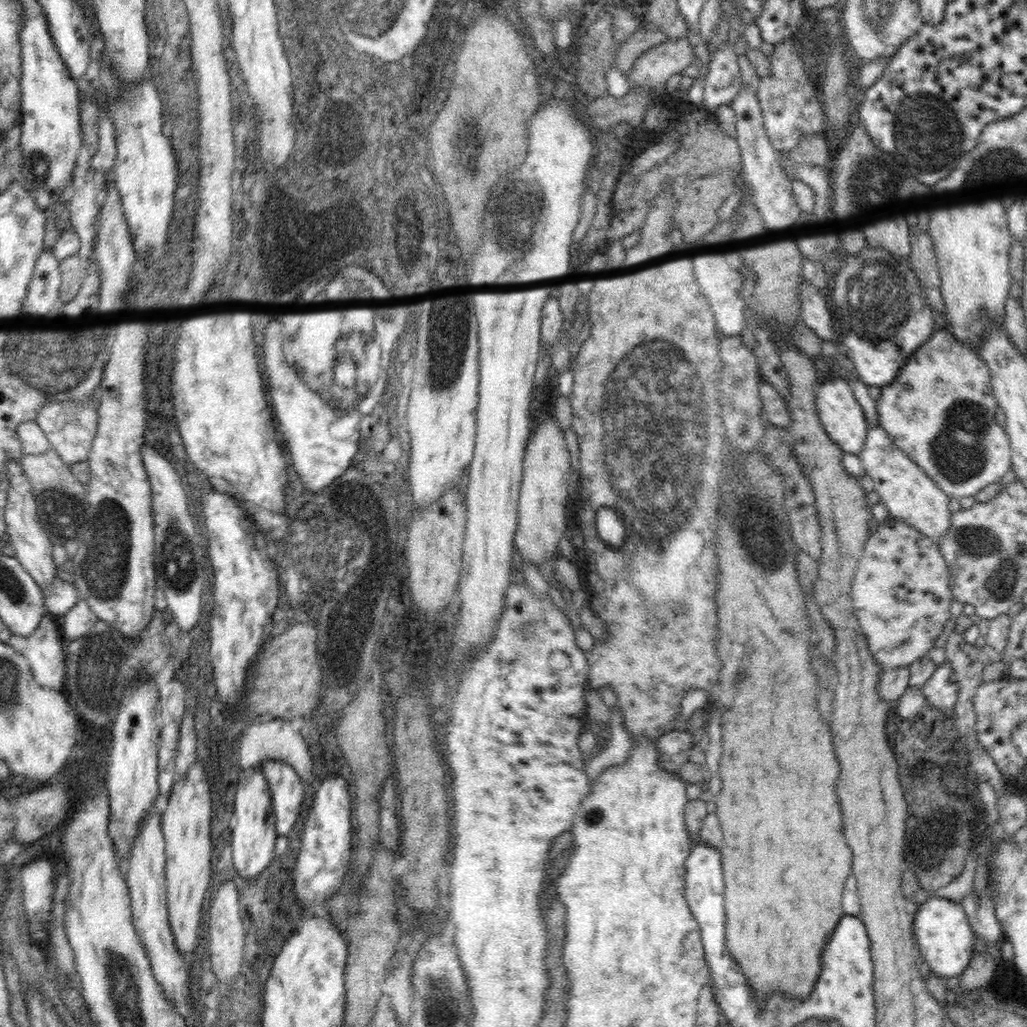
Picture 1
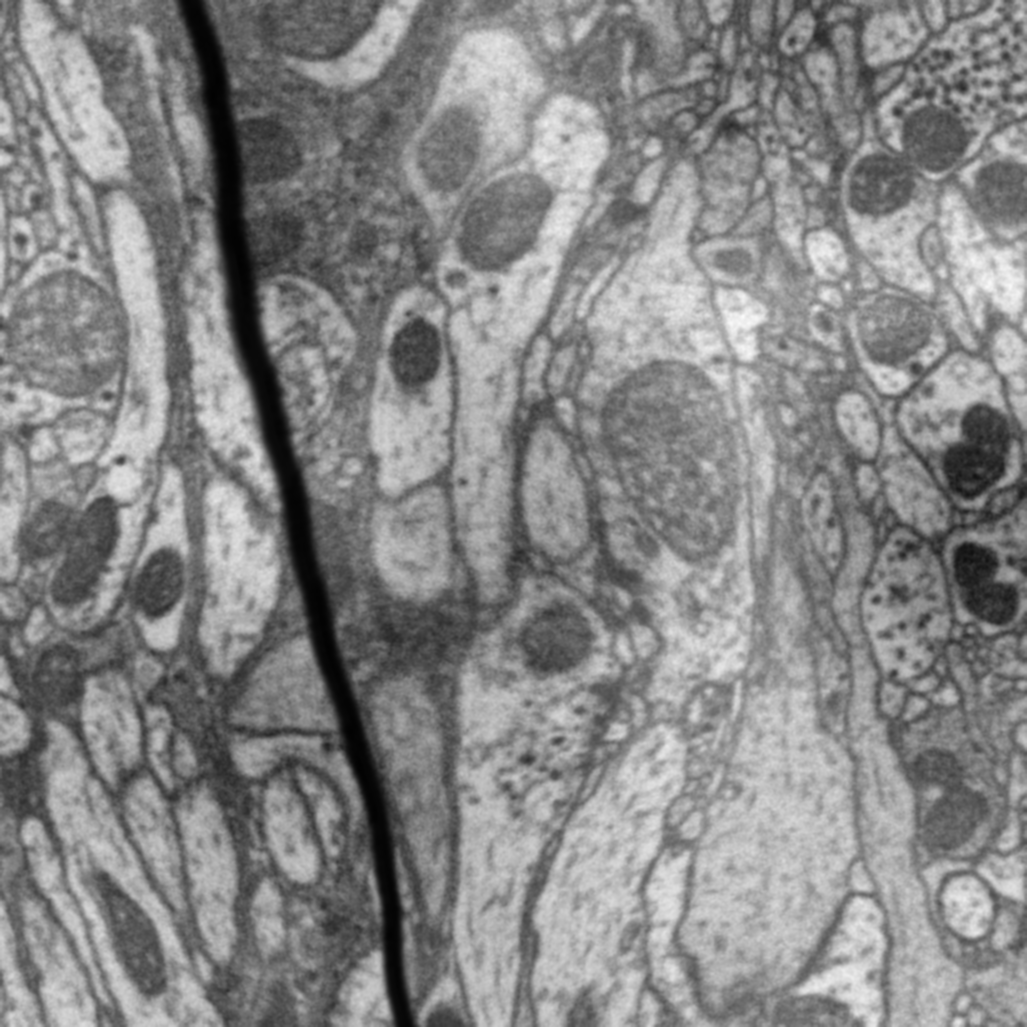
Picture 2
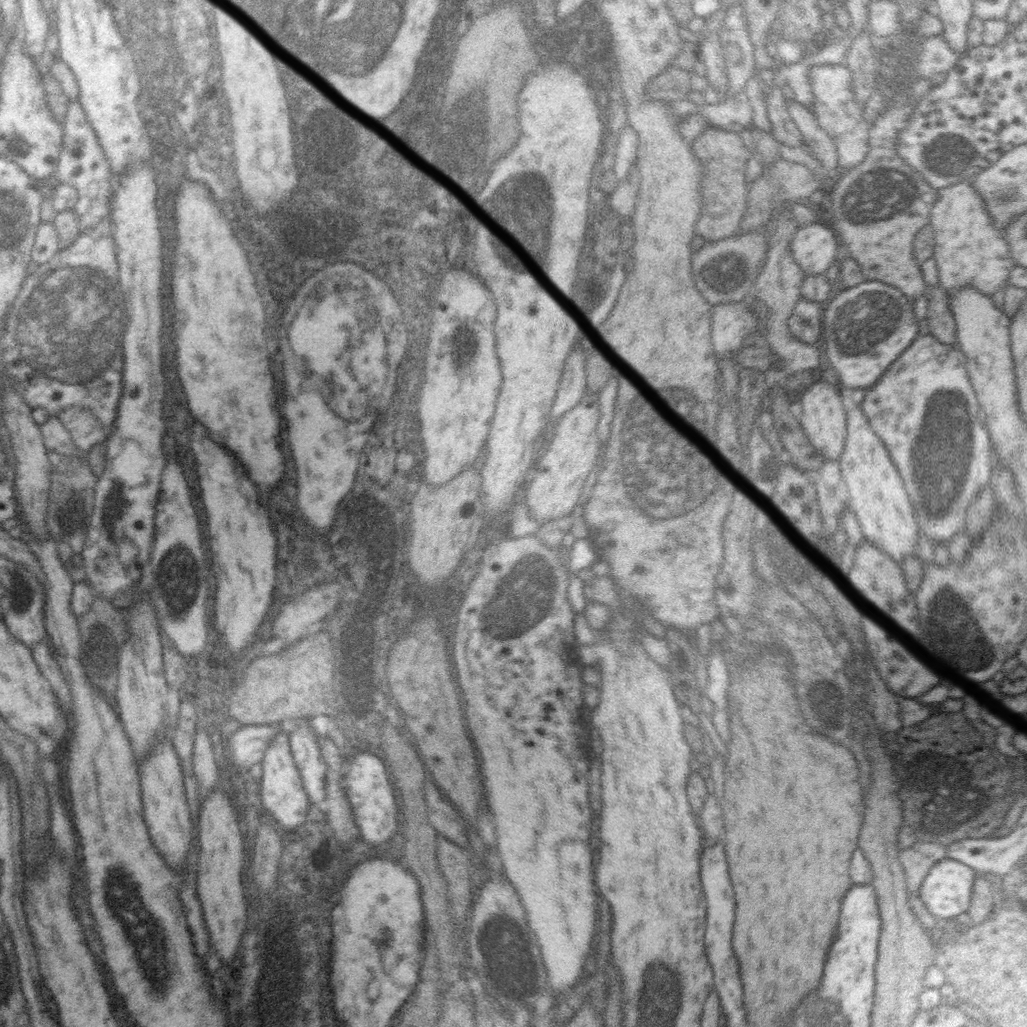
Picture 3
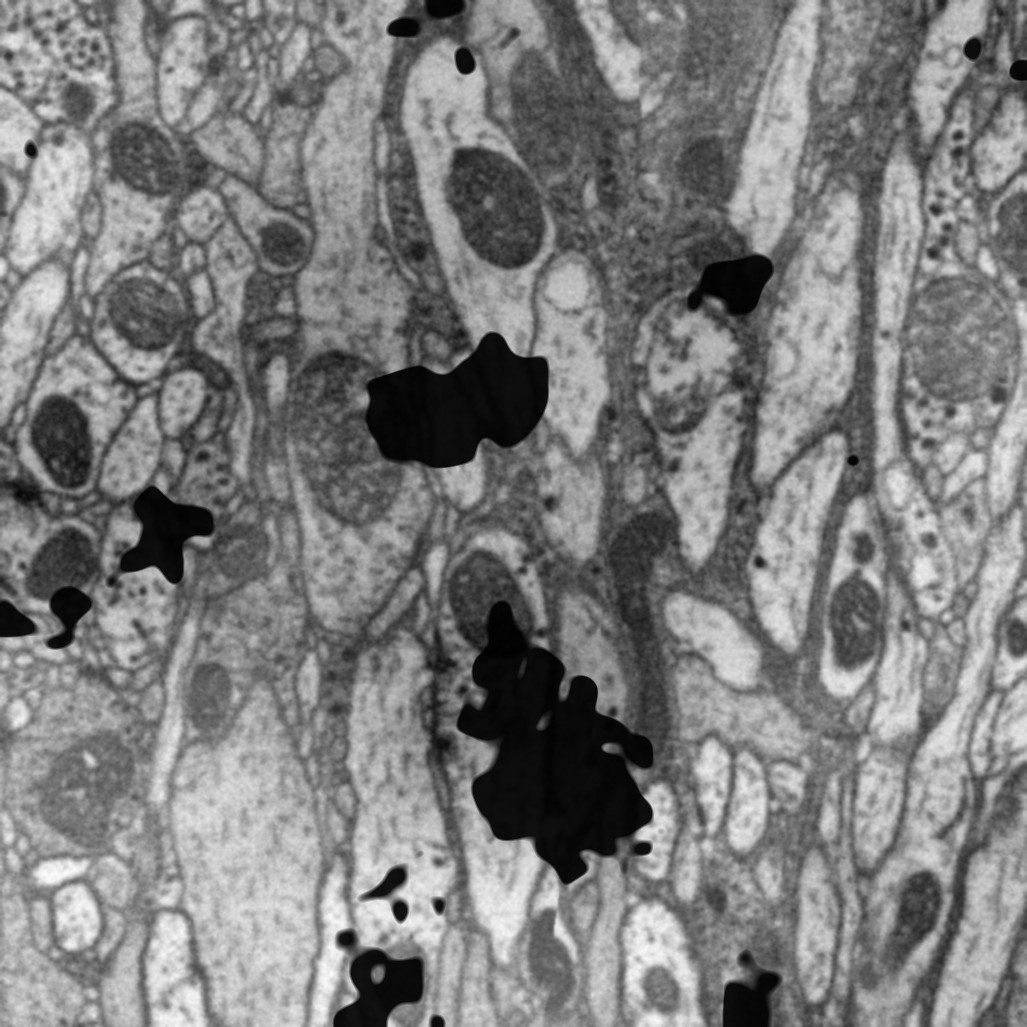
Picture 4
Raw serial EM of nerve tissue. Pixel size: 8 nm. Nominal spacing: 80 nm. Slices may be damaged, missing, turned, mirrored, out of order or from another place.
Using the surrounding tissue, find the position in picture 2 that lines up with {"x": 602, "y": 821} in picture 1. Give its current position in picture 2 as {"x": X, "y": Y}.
{"x": 579, "y": 828}

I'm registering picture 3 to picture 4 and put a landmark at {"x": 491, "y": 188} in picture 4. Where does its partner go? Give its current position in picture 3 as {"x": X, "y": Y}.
{"x": 516, "y": 215}

